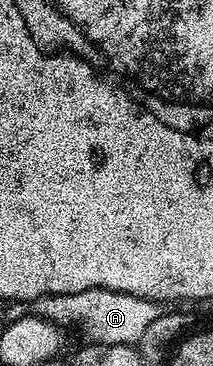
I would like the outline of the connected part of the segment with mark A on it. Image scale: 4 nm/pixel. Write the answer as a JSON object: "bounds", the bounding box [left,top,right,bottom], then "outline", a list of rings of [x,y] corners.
{"bounds":[29,288,161,345],"outline":[[[104,288],[81,290],[77,294],[53,294],[30,301],[29,312],[42,320],[52,320],[54,324],[84,324],[91,331],[90,339],[97,344],[138,345],[141,334],[161,315],[161,308],[156,301],[121,294]]]}

